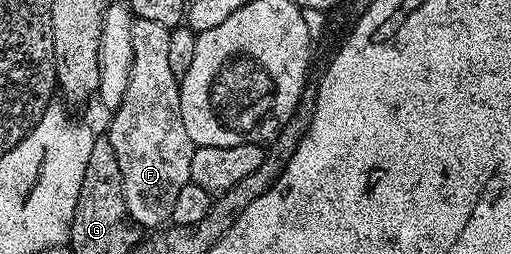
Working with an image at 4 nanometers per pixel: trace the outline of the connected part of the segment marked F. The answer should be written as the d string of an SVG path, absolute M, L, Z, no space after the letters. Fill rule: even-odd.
M135 18L130 31L130 43L134 43L134 63L130 67L130 87L122 103L111 114L106 136L114 155L118 157L118 167L122 170L122 195L126 199L126 211L137 226L145 225L148 231L156 231L167 226L172 220L174 203L182 187L192 180L190 159L194 148L190 135L186 135L186 123L182 123L180 106L180 82L170 71L170 30L162 23L153 23L150 19Z

